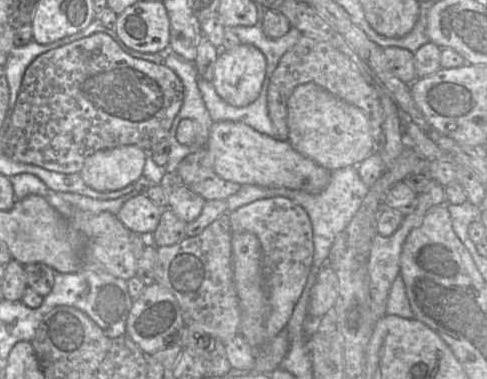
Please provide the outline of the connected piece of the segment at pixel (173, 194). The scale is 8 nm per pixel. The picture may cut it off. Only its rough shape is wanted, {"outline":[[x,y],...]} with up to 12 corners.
{"outline":[[176,173],[161,187],[168,208],[186,224],[199,217],[206,200]]}

